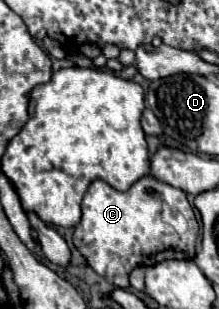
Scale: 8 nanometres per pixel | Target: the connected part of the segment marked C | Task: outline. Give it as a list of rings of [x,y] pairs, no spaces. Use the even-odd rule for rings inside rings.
[[[153,175],[141,177],[127,191],[117,191],[103,179],[97,179],[89,185],[81,211],[83,217],[75,227],[73,243],[87,263],[115,287],[127,287],[129,273],[137,265],[155,265],[165,259],[191,259],[195,255],[199,225],[187,193],[155,179]],[[163,203],[185,217],[189,225],[185,233],[177,233],[171,223],[163,221]]]

